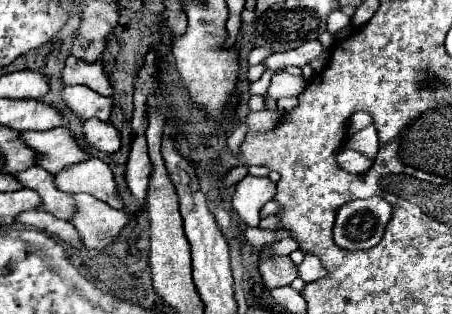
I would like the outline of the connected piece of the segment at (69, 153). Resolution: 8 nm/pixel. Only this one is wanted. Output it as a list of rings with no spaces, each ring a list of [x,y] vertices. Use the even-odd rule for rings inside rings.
[[[65,126],[43,132],[23,132],[21,138],[37,152],[37,164],[51,174],[61,172],[61,168],[69,168],[71,164],[79,164],[85,158],[93,158]]]

